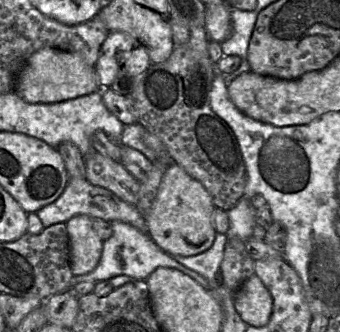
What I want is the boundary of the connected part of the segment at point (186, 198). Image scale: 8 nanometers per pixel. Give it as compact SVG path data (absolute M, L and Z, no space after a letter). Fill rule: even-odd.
M173 163L168 166L151 208L145 213L148 235L171 256L195 256L209 250L216 238L214 203L201 183Z

